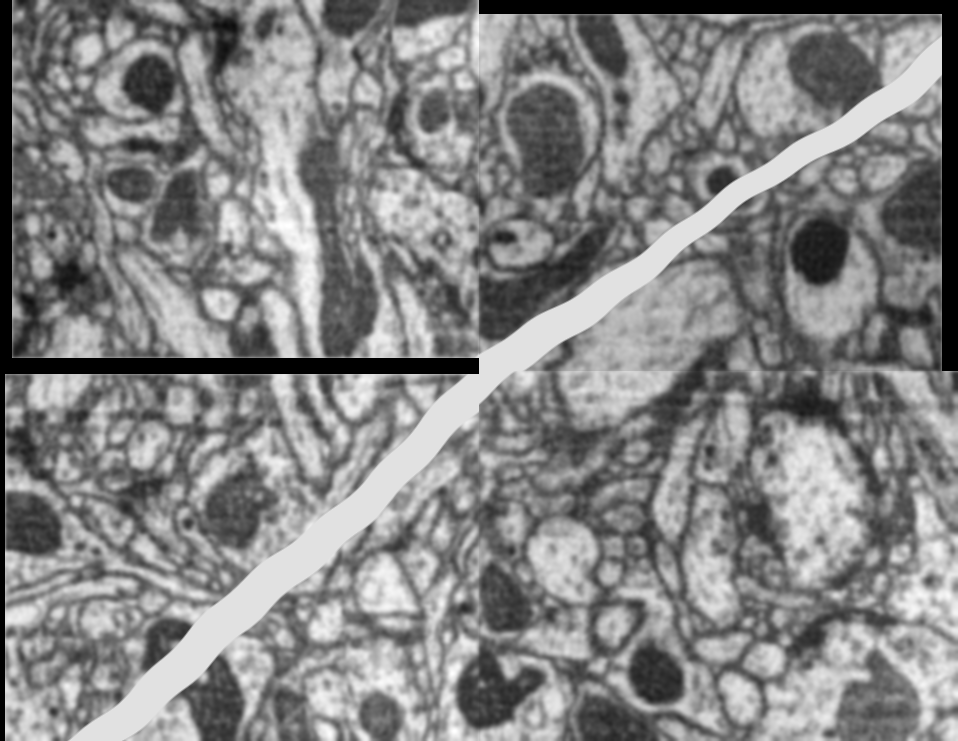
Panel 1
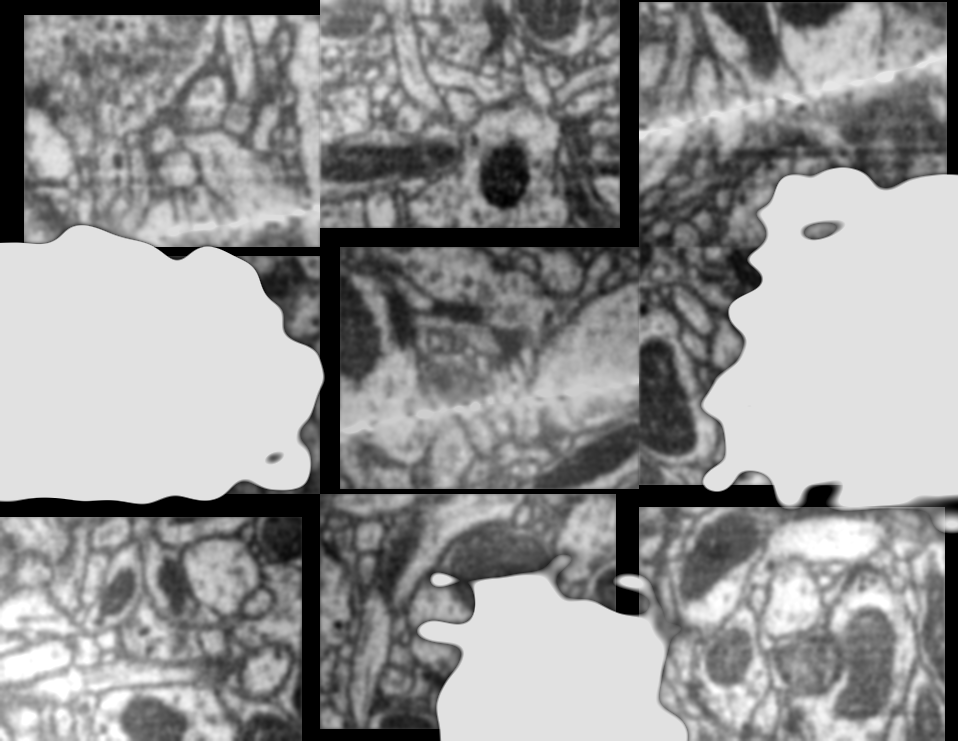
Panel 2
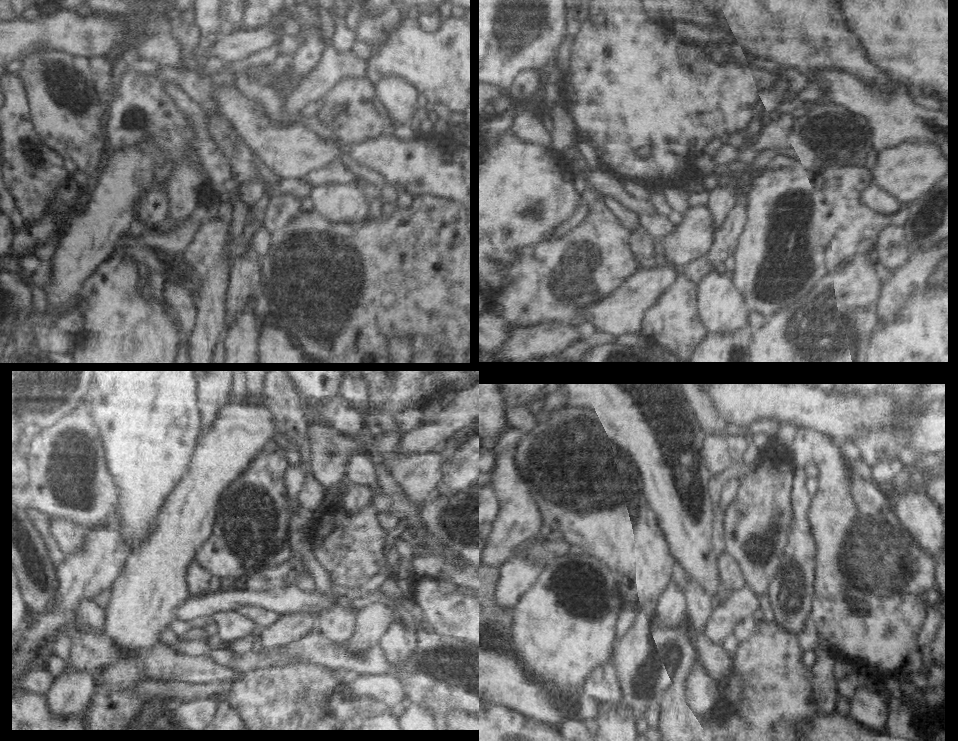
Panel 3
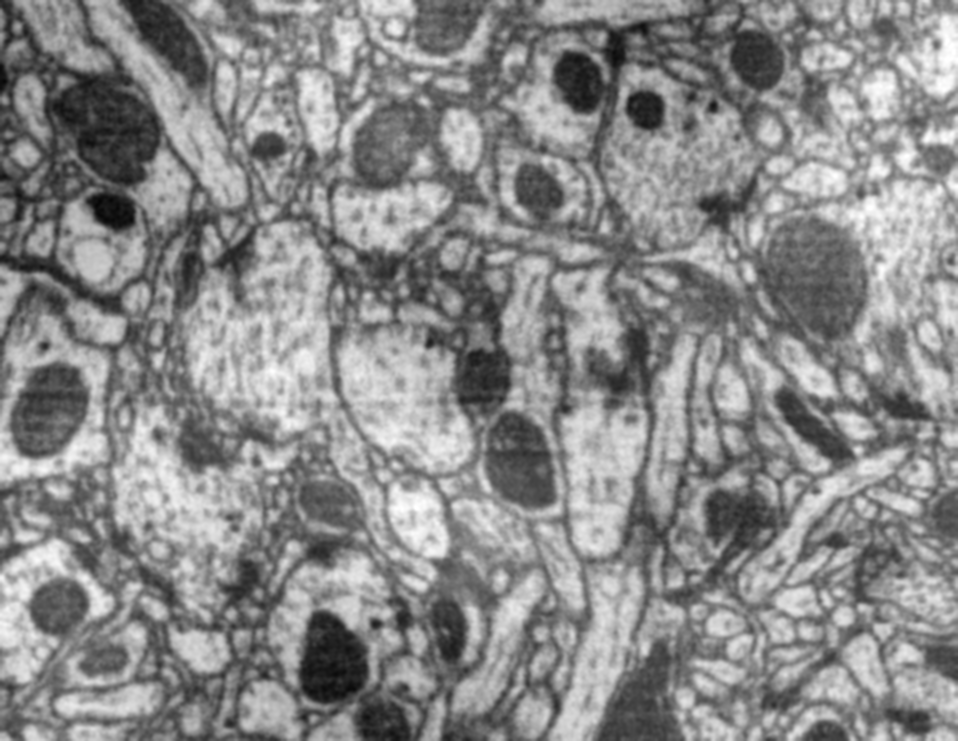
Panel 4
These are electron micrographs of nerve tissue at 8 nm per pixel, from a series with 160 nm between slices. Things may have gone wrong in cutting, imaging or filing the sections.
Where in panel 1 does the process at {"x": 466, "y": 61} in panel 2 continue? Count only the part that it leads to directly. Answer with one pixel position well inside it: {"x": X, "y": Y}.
{"x": 153, "y": 508}

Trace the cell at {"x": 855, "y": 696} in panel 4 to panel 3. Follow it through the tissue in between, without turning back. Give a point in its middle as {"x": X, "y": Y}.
{"x": 385, "y": 688}

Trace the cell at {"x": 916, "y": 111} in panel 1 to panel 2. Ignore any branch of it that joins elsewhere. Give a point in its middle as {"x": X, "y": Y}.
{"x": 599, "y": 524}

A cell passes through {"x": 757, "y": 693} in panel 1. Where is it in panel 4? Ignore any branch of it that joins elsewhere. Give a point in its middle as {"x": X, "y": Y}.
{"x": 265, "y": 709}

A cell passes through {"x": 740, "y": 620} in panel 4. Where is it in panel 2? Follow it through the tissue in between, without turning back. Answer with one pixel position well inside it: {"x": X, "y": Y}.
{"x": 578, "y": 108}

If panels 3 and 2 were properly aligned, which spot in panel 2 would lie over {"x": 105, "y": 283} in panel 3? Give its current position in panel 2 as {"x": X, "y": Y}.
{"x": 381, "y": 275}

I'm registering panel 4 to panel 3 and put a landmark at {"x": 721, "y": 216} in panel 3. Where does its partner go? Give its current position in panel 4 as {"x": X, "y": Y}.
{"x": 246, "y": 617}

